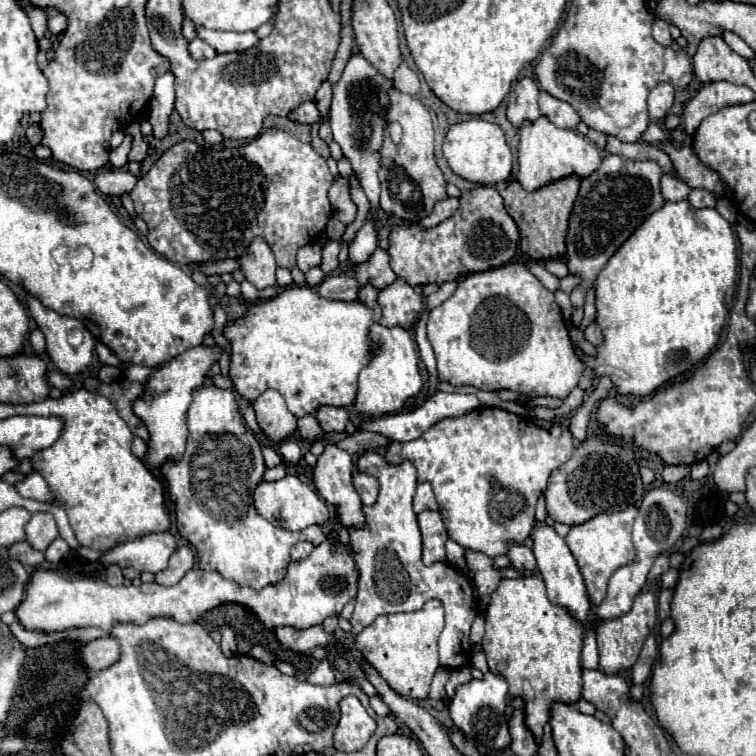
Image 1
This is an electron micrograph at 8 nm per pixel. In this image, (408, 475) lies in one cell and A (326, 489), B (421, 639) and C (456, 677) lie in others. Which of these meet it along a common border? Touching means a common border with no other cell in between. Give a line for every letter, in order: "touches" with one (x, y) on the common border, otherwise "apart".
A: touches (364, 518)
B: touches (415, 610)
C: touches (459, 666)

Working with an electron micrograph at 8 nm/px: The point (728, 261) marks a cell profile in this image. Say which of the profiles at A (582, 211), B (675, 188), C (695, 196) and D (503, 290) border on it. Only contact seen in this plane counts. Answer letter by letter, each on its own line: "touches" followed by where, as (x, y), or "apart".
A: touches (624, 242)
B: touches (677, 200)
C: touches (699, 208)
D: touches (579, 357)

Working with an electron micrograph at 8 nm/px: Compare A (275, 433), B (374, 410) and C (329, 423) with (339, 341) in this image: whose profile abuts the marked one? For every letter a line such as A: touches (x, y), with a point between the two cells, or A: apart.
A: touches (282, 396)
B: touches (370, 345)
C: touches (328, 405)

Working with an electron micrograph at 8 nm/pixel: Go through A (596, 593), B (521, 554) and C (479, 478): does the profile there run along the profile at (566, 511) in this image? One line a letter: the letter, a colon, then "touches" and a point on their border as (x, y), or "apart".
A: touches (603, 512)
B: apart
C: touches (559, 466)

